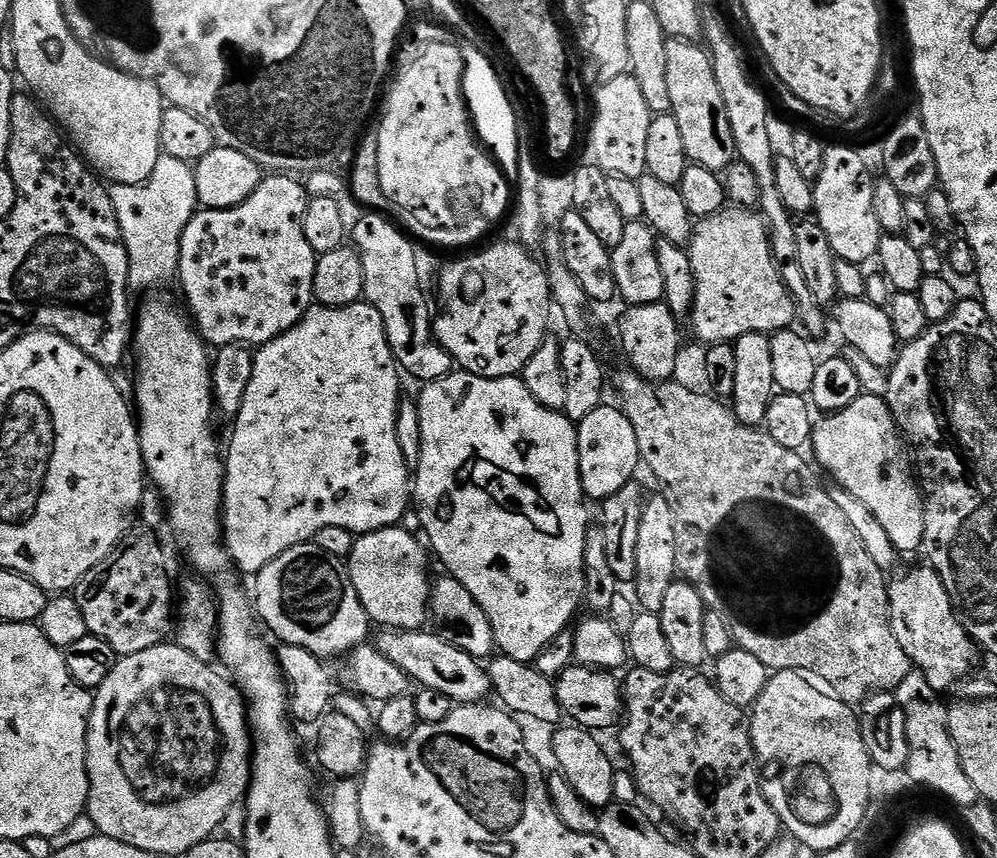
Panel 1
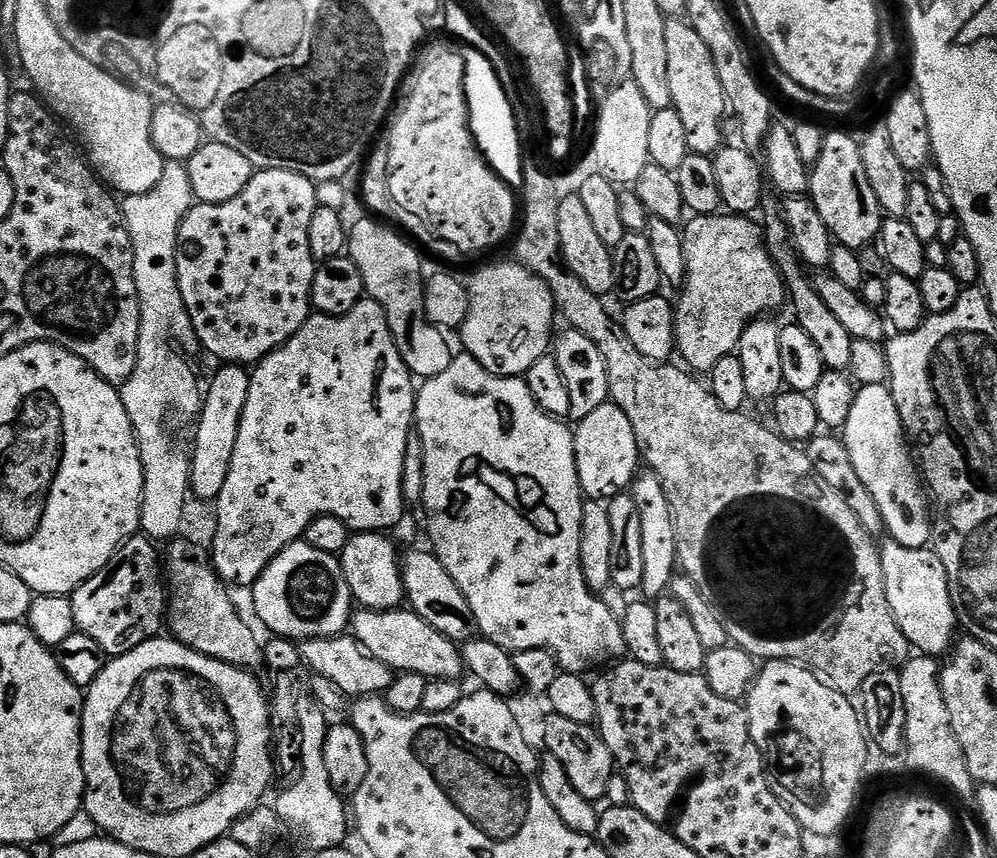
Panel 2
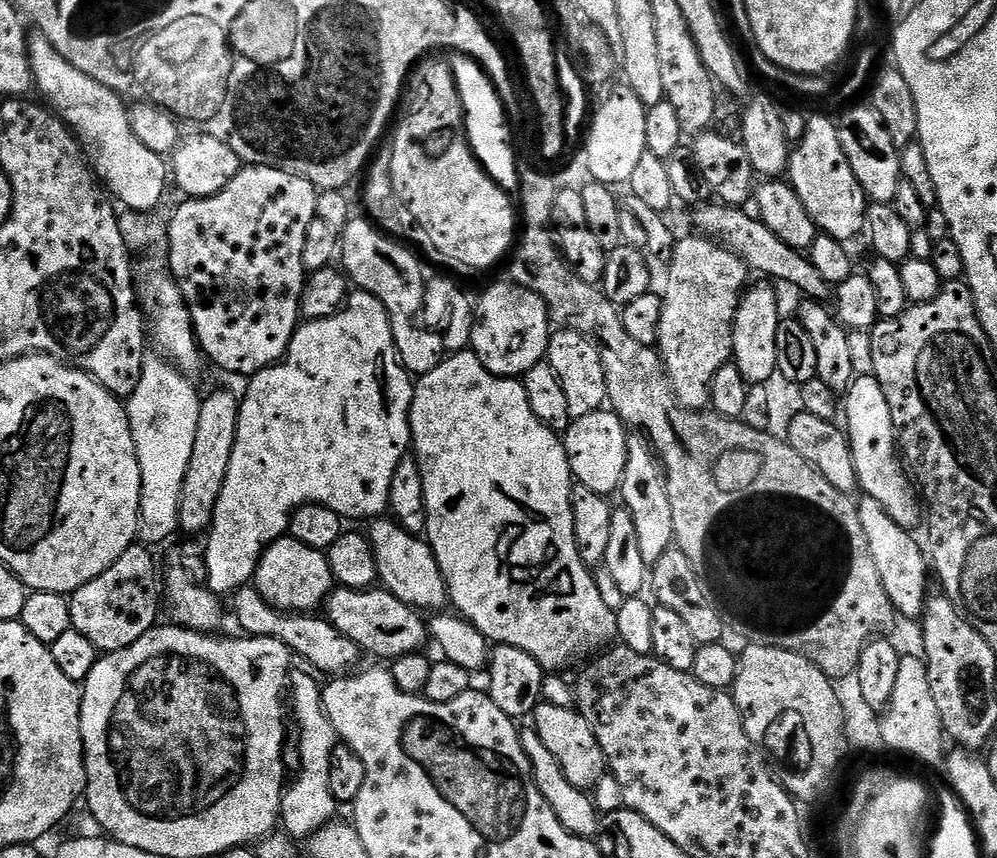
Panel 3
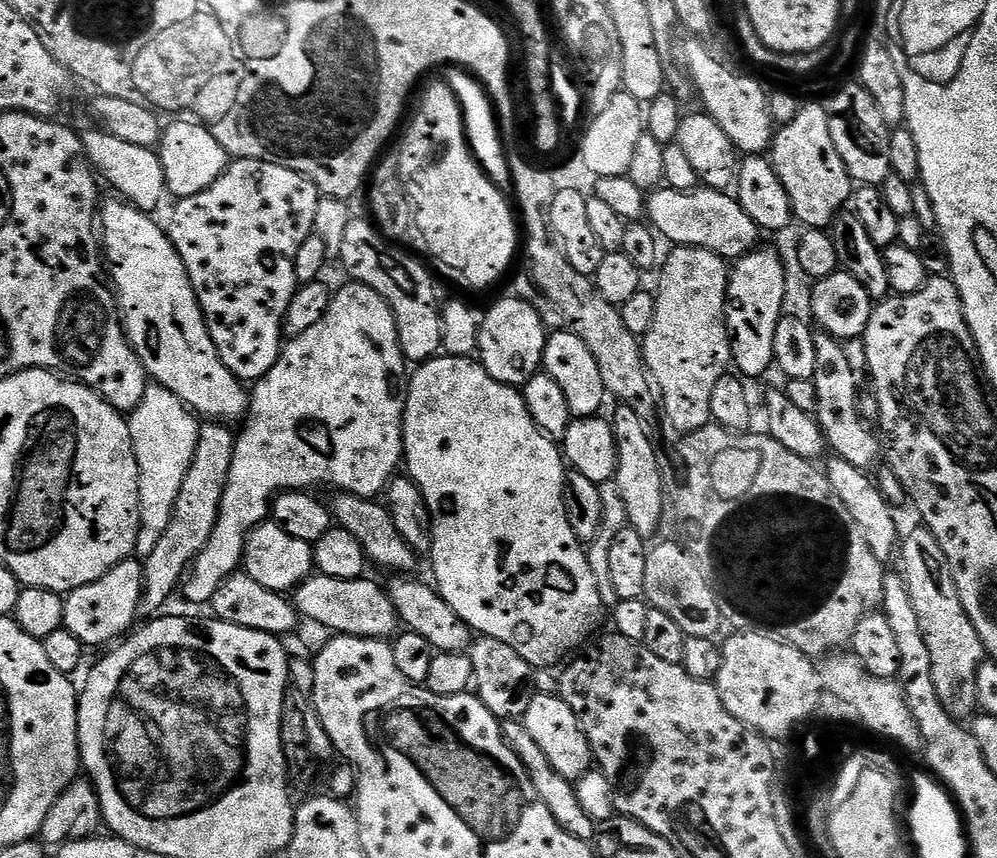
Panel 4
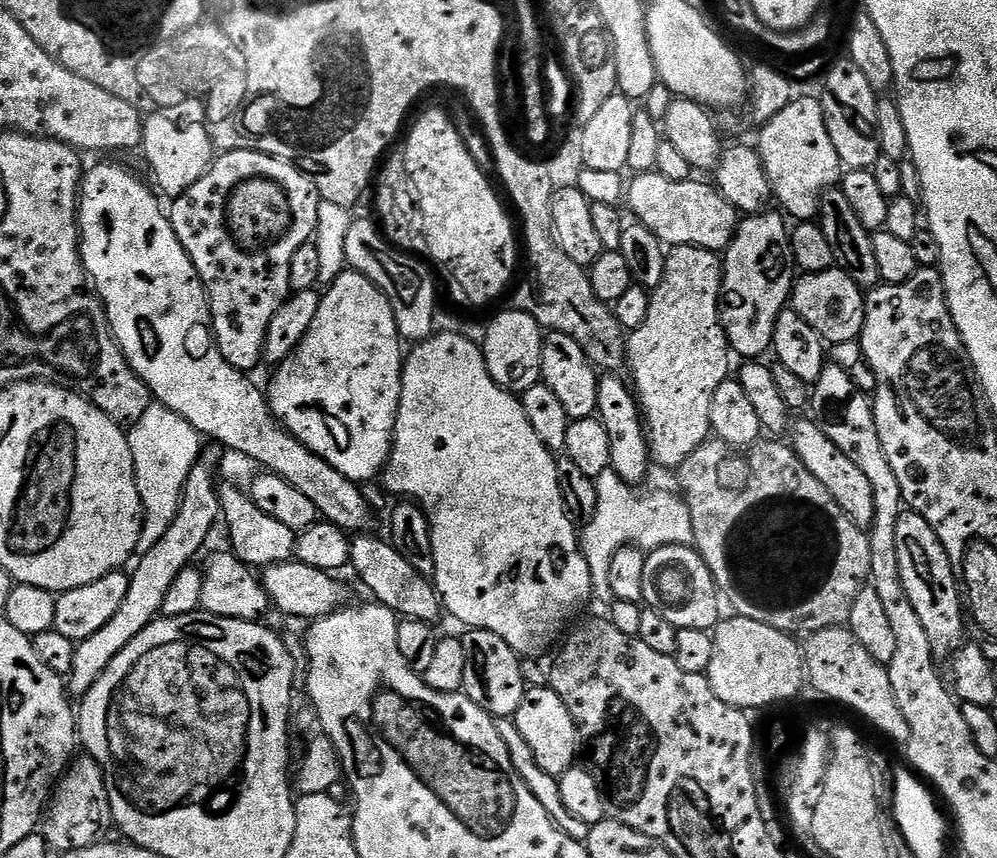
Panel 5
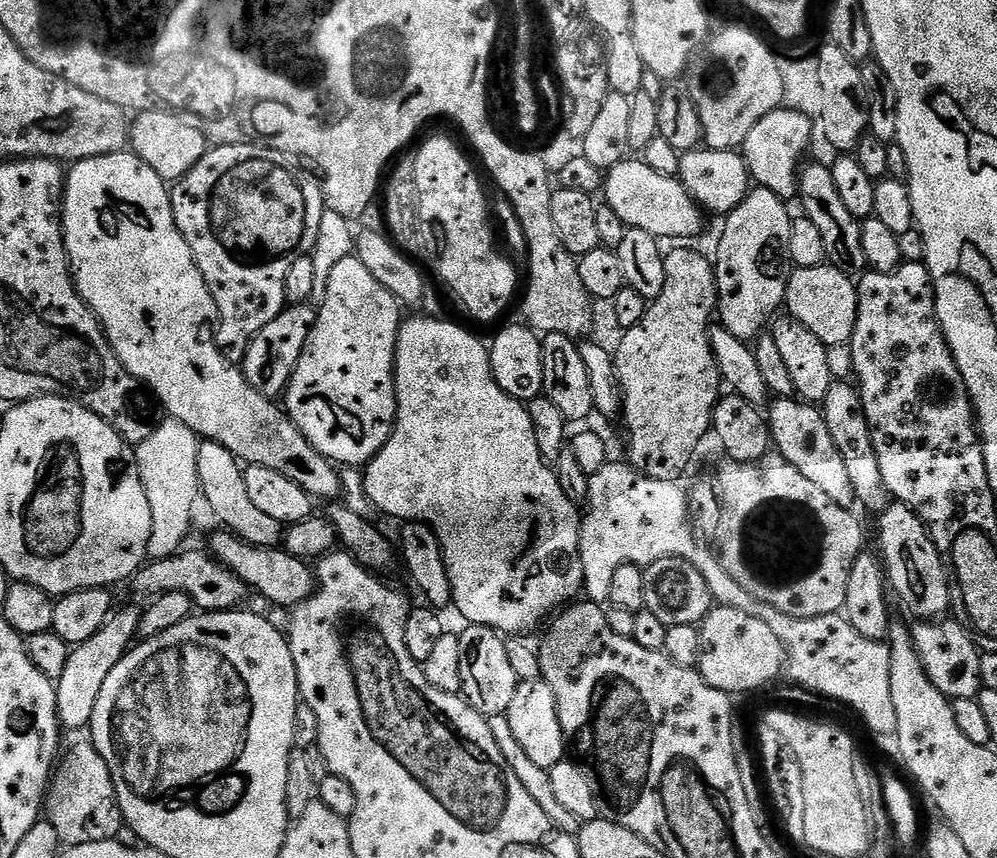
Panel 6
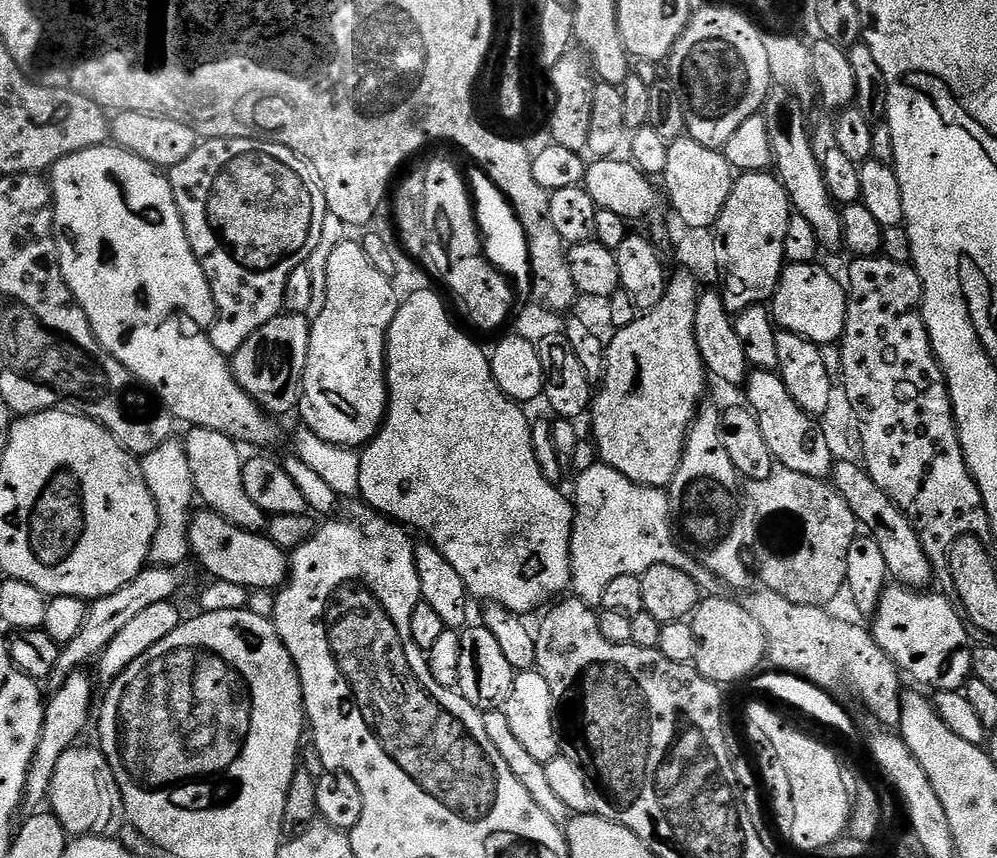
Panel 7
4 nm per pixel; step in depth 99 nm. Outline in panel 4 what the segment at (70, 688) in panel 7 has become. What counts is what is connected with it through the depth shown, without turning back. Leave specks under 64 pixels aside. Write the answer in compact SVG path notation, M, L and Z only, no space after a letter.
M204 422L200 425L200 441L194 452L194 462L186 474L186 482L182 482L182 490L178 494L178 502L174 502L172 520L166 526L164 536L158 538L158 546L154 546L154 554L143 561L144 566L144 598L143 607L159 613L164 603L172 596L172 591L181 587L186 573L191 569L196 555L204 549L210 536L214 534L214 526L218 522L220 503L226 490L230 462L234 458L236 436L229 425L224 422Z

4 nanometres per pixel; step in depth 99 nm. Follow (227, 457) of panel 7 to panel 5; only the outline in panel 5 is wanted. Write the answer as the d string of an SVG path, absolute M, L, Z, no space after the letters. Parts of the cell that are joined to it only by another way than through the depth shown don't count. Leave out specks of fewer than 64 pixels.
M221 483L220 490L220 510L223 523L228 523L228 540L230 550L244 564L253 570L263 570L273 568L275 564L287 564L293 559L297 533L290 530L290 526L282 526L282 522L274 518L266 518L258 506L254 506L251 495L240 488L235 488L232 484Z

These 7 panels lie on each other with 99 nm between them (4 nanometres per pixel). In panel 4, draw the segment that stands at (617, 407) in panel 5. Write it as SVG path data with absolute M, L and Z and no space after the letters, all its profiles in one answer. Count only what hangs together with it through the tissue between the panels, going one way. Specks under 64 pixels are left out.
M620 406L610 416L612 433L616 439L614 487L620 493L620 501L624 503L627 523L638 530L638 534L651 538L664 520L664 476L660 473L660 460L656 457L652 436L648 433L643 418L632 408L635 407Z

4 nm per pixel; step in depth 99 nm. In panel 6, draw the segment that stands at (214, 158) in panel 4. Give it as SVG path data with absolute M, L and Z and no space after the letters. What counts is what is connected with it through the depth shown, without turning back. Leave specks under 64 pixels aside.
M160 106L154 108L141 111L137 115L140 117L131 121L130 148L138 158L142 158L142 162L146 162L146 166L150 166L150 170L154 170L154 174L158 174L158 178L175 182L198 166L210 147L210 141L204 133L204 125L194 114L165 110Z

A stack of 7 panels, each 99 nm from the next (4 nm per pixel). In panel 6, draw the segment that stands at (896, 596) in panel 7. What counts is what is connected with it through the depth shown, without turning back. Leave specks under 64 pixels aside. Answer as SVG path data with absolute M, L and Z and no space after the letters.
M949 618L939 622L916 622L911 625L912 639L920 650L920 657L924 663L926 674L930 682L949 700L975 700L980 695L980 658L981 649L976 649L972 641L973 633L967 627L955 624Z

